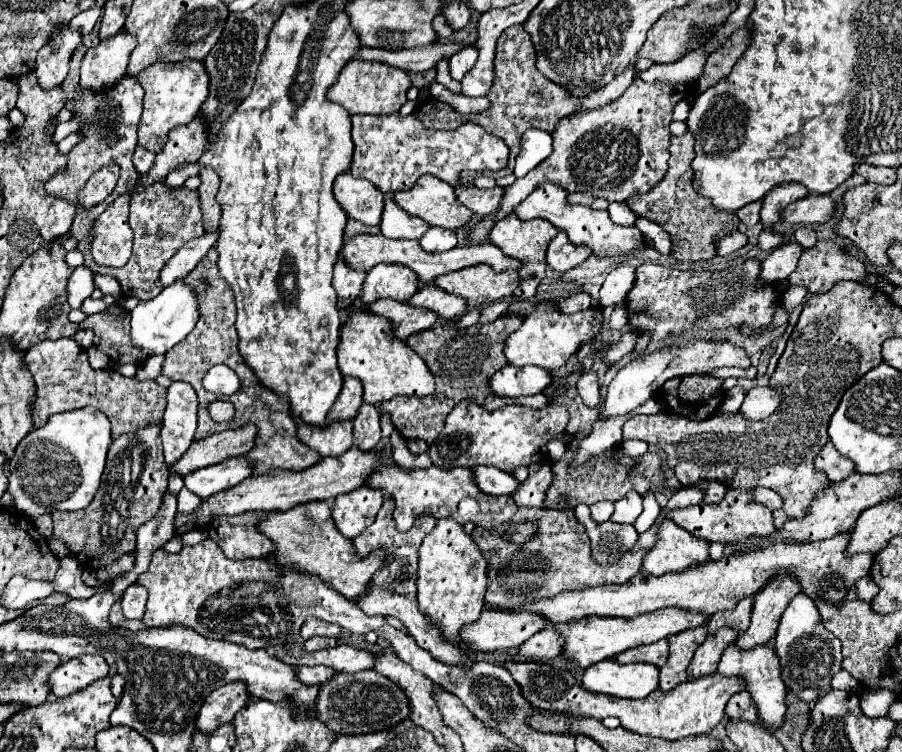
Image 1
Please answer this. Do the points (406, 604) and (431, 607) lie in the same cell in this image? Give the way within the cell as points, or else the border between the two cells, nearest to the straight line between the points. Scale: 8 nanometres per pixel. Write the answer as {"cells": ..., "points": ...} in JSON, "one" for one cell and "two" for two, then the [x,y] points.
{"cells":"two","points":[[418,578],[417,602],[420,613],[423,613],[423,616],[429,619],[431,626],[436,626],[441,633]]}

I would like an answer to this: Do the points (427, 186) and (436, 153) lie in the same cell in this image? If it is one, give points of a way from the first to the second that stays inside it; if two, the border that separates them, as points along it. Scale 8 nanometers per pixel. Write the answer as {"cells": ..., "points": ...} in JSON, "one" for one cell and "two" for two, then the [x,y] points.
{"cells":"two","points":[[392,194],[411,189],[421,176],[430,174],[455,187],[458,201],[461,201],[473,214]]}

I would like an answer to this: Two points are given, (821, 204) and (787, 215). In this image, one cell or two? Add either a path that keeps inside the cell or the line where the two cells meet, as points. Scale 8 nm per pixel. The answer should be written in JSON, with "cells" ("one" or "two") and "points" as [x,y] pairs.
{"cells":"one","points":[[824,210]]}

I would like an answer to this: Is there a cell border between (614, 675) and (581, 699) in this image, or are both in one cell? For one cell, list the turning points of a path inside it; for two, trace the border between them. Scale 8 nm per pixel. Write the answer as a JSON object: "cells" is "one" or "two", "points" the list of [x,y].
{"cells":"two","points":[[581,684],[584,689],[592,693],[637,700],[644,699],[654,689],[659,688]]}

